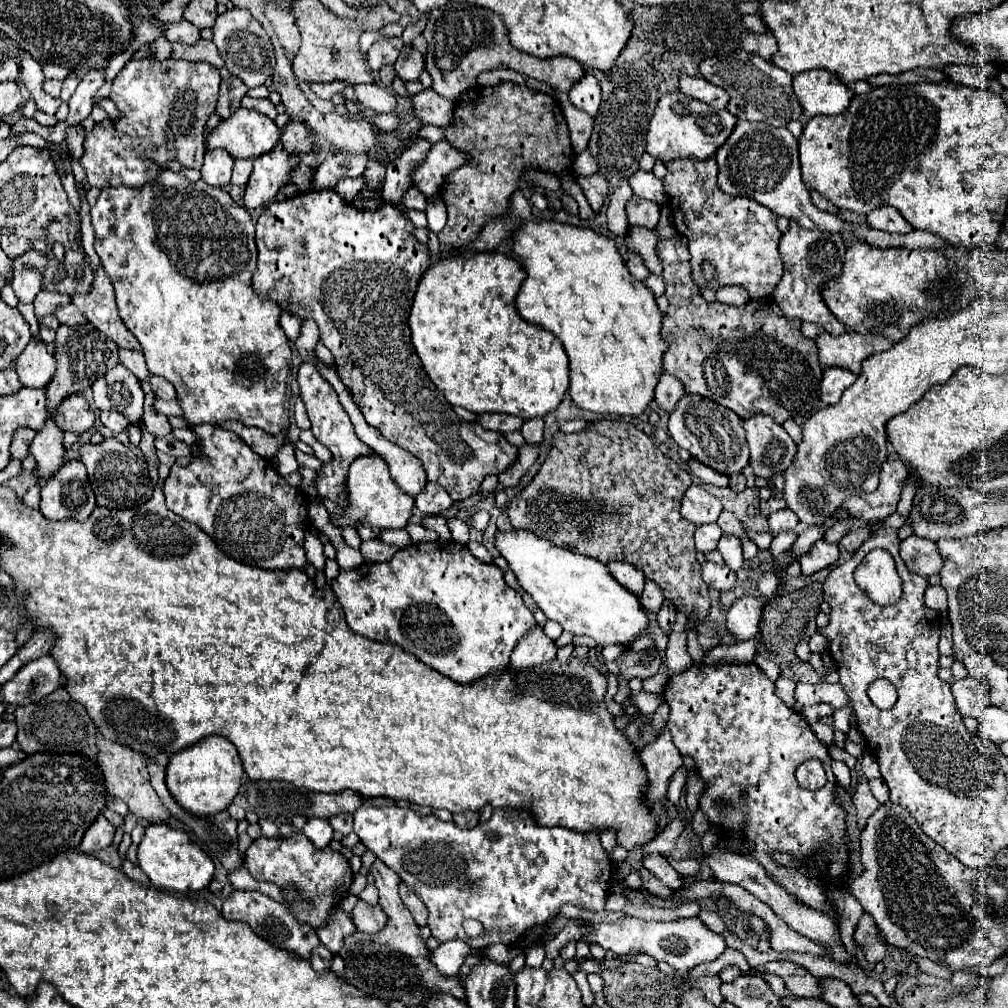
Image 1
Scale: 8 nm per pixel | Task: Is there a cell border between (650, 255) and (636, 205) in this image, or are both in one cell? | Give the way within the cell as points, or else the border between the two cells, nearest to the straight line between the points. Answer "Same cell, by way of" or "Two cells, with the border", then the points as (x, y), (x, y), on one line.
Two cells, with the border (629, 227), (640, 227), (647, 228), (648, 230), (654, 230), (654, 228), (657, 228), (657, 225), (659, 224), (662, 206)

